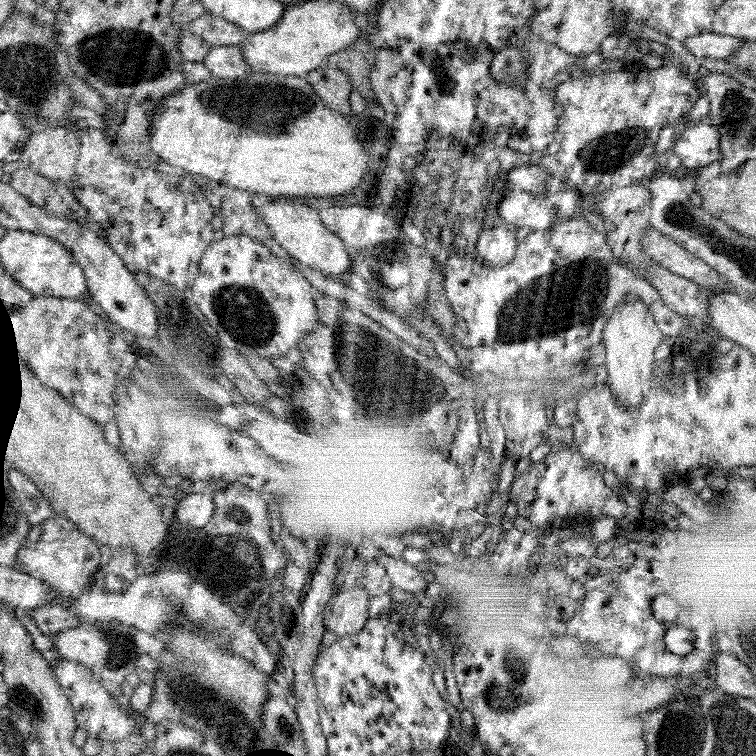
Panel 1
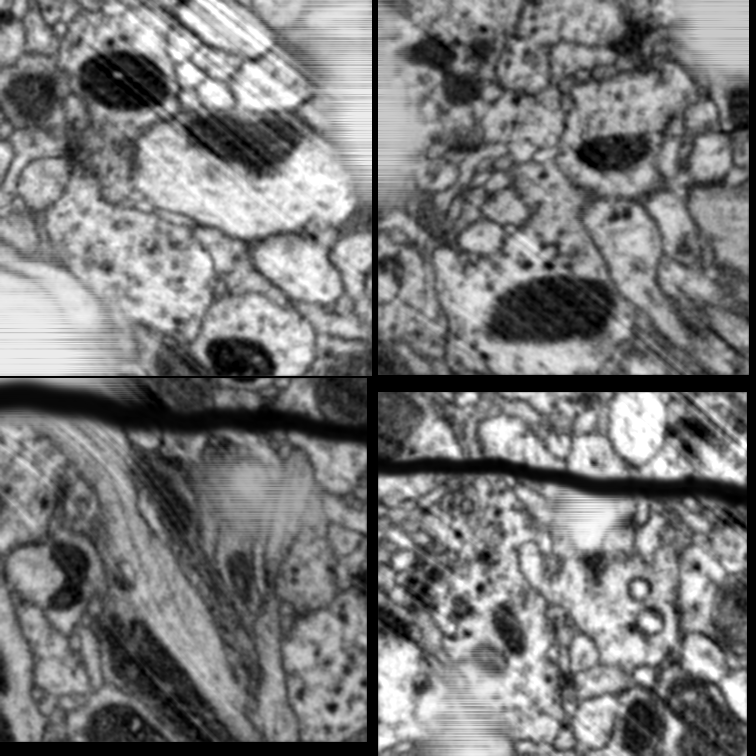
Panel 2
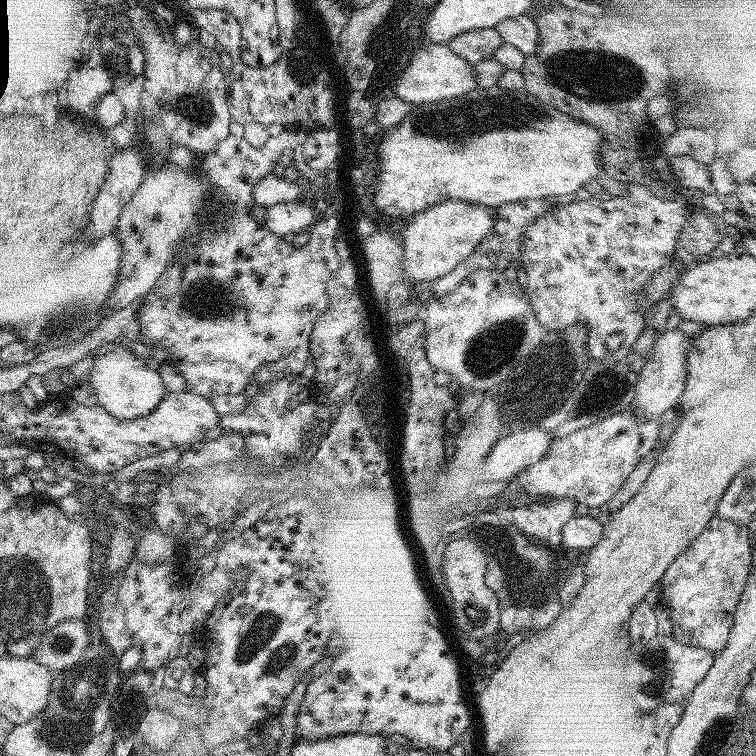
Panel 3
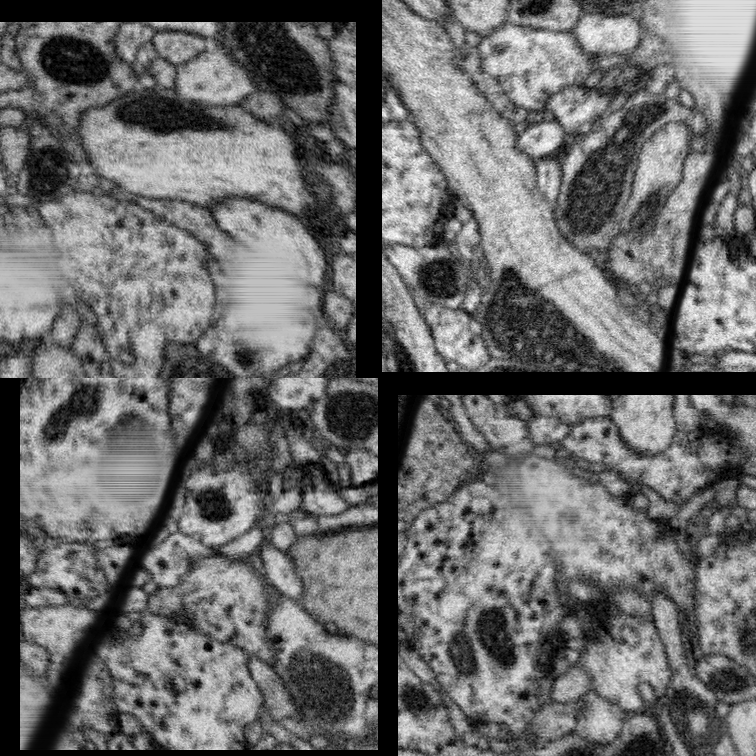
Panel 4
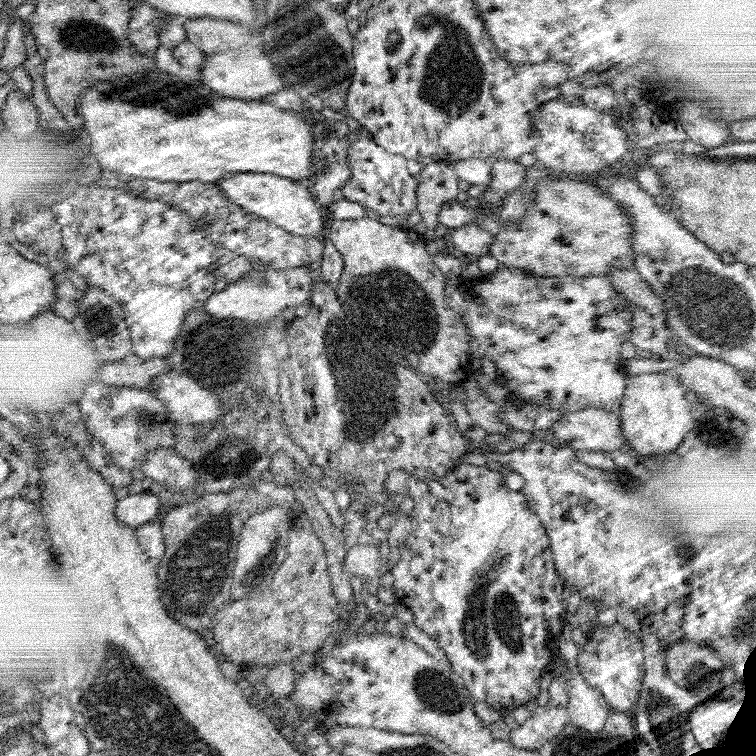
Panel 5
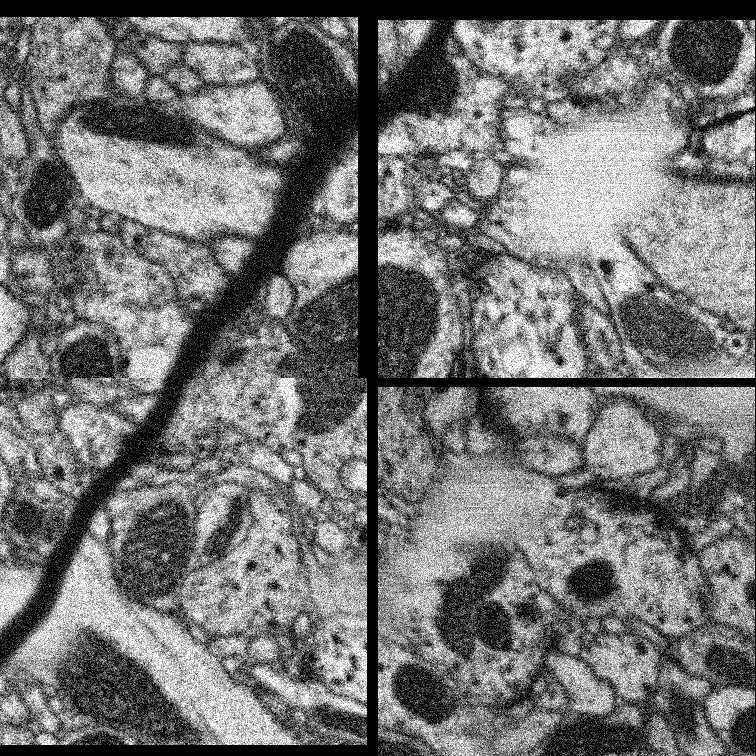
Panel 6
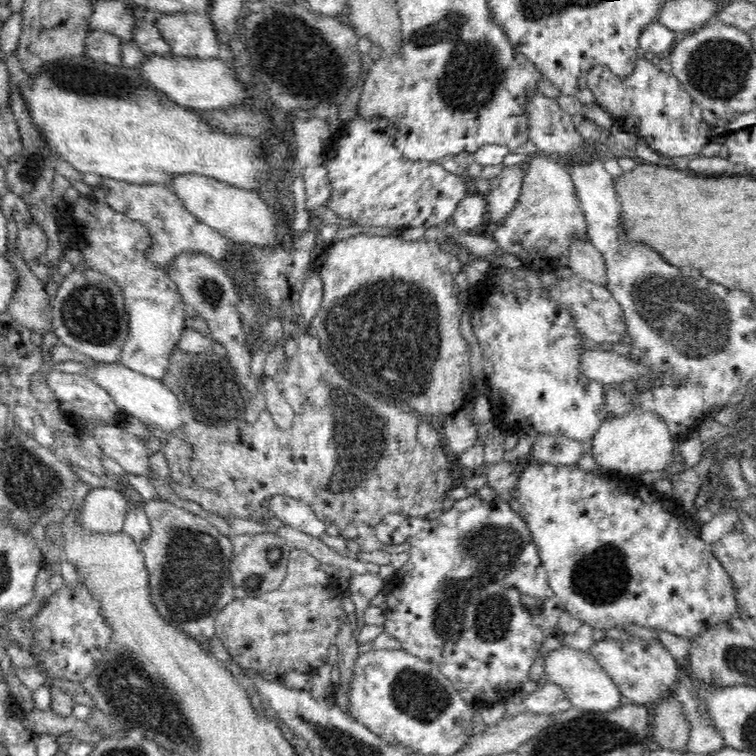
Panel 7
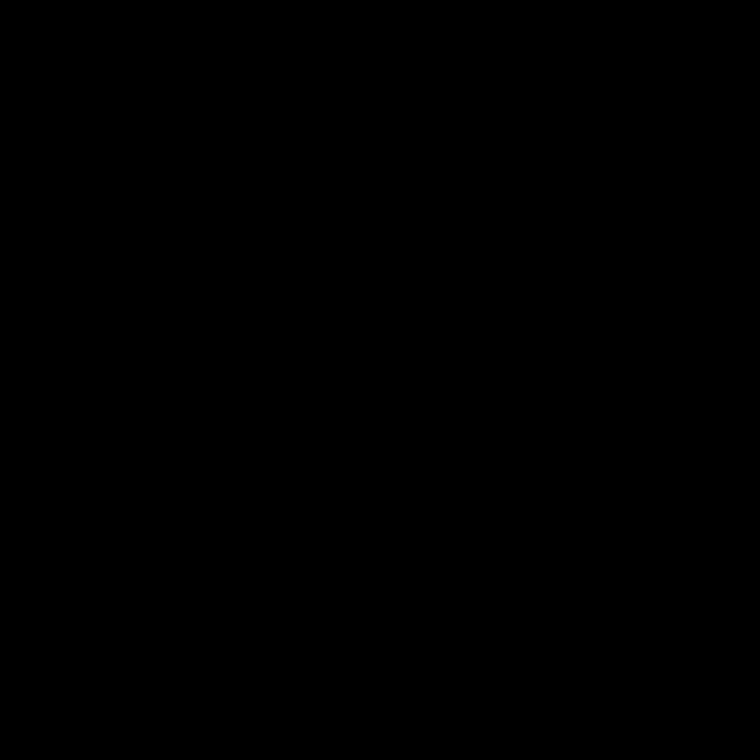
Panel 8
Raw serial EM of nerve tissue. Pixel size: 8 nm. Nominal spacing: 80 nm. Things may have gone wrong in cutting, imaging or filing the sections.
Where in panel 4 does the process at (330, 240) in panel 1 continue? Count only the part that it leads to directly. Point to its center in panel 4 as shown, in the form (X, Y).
(282, 241)

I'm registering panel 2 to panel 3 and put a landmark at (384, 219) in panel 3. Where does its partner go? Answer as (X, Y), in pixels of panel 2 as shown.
(337, 229)

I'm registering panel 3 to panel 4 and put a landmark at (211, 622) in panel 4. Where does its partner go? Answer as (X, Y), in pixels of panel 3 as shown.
(204, 247)

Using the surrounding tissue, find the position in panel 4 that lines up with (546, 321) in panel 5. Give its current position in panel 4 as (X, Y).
(188, 685)

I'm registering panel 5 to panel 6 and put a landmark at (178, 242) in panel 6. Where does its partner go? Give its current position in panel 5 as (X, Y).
(172, 185)

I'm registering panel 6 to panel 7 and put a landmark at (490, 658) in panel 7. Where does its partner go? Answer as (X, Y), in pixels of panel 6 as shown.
(493, 662)

